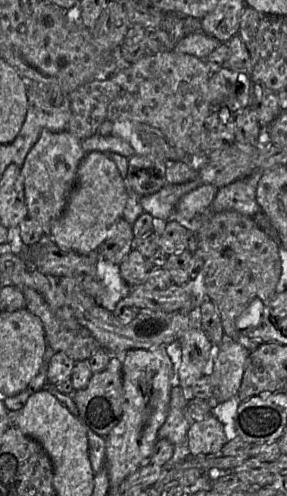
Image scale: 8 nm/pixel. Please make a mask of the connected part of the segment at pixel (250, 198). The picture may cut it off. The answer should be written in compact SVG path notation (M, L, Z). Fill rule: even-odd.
M256 176L242 178L218 188L208 213L233 210L253 217L260 212L256 201Z

